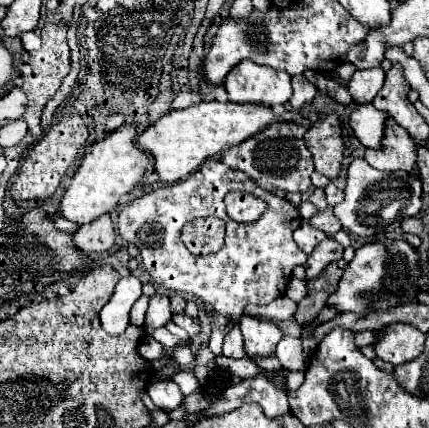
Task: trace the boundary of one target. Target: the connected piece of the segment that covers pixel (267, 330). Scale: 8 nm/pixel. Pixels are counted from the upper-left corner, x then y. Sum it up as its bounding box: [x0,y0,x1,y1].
[239,315,283,359]

